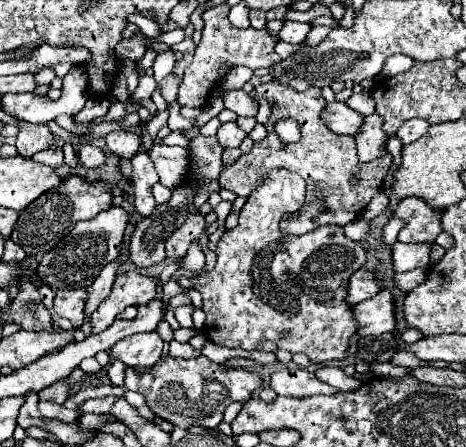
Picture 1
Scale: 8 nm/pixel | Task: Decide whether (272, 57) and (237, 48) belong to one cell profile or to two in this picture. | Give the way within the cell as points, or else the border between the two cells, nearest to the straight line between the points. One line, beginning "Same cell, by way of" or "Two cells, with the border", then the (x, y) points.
Same cell, by way of (252, 60)

